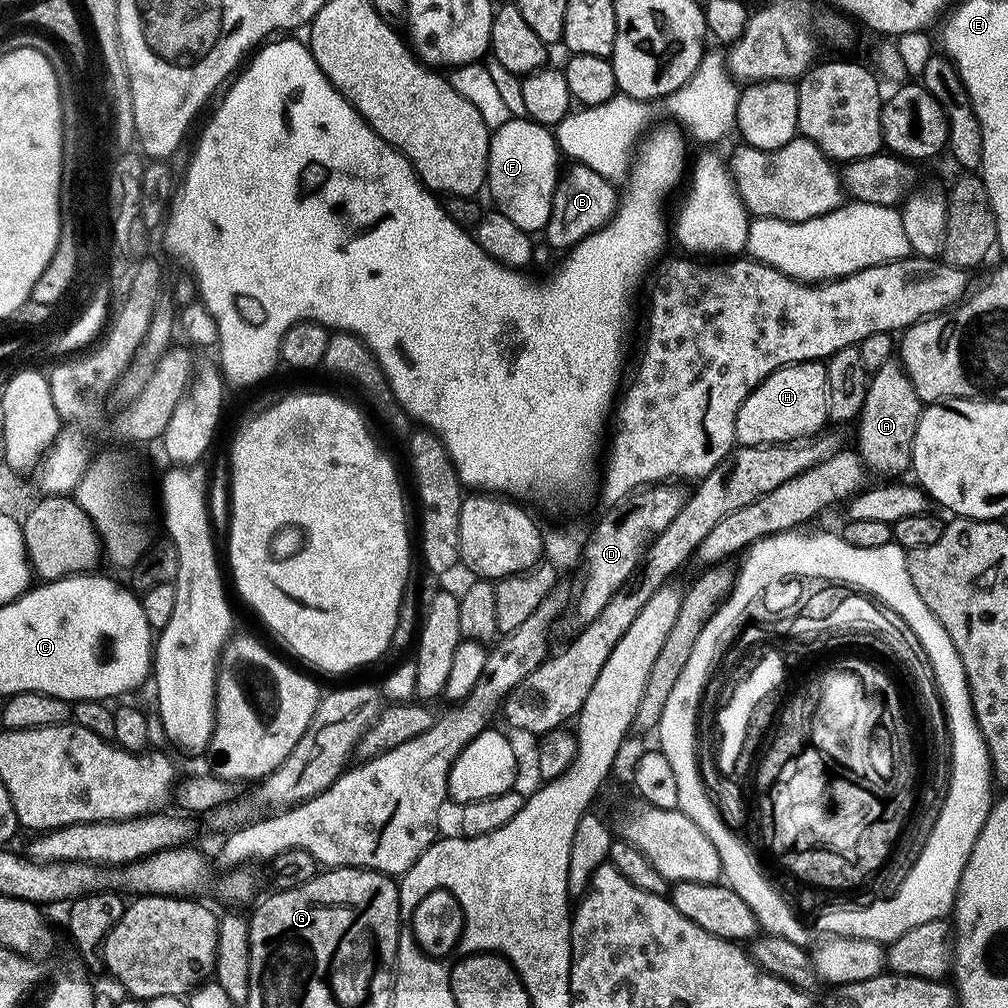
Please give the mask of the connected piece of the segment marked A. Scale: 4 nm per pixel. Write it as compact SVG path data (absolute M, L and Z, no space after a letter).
M893 358L887 360L878 370L871 373L866 390L864 405L858 417L856 428L855 451L859 452L860 458L864 463L865 469L869 473L877 472L880 478L900 478L905 471L906 473L912 467L912 451L914 450L914 434L918 430L918 418L922 411L922 402L906 374L903 364L899 359Z

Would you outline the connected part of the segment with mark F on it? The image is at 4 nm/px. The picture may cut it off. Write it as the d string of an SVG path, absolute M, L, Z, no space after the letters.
M511 118L488 137L487 195L492 195L495 211L506 214L518 230L543 233L550 222L550 210L556 182L562 175L562 153L555 135L547 127L529 118Z

